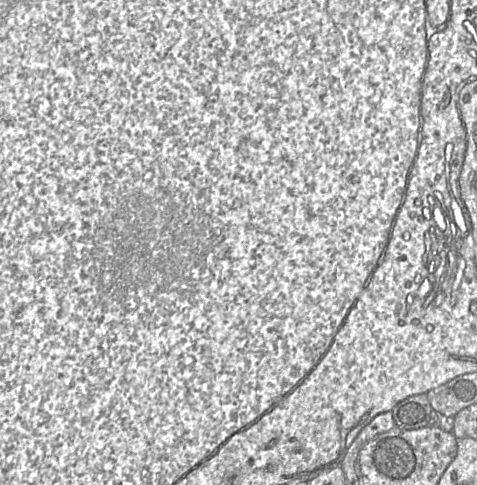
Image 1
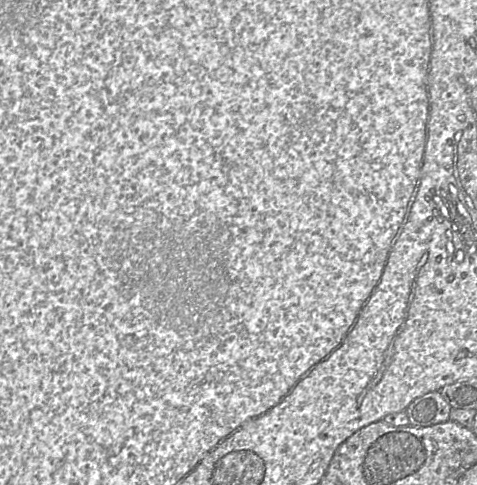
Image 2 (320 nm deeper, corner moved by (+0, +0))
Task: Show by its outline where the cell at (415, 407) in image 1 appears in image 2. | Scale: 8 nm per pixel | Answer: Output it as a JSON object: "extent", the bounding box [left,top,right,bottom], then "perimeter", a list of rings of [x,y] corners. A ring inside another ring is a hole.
{"extent":[405,391,451,427],"perimeter":[[[432,391],[414,399],[405,412],[411,426],[428,427],[450,420],[451,409],[439,391]]]}

